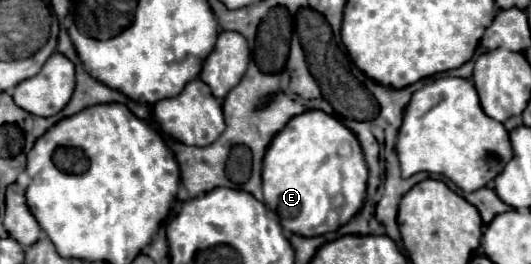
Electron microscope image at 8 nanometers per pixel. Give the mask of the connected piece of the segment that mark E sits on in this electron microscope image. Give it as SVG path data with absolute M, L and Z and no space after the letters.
M305 111L293 117L281 133L277 133L263 159L263 195L265 205L279 217L279 223L303 237L317 237L337 231L363 205L367 189L367 165L357 137L325 111Z

